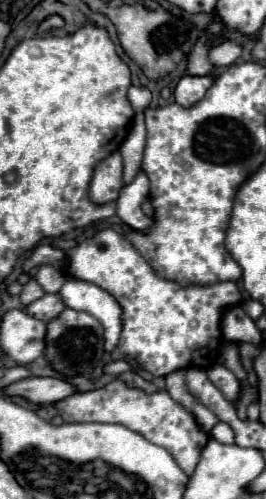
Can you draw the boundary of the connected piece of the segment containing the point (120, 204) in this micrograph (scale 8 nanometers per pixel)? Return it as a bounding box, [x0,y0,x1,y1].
[116,170,152,232]

